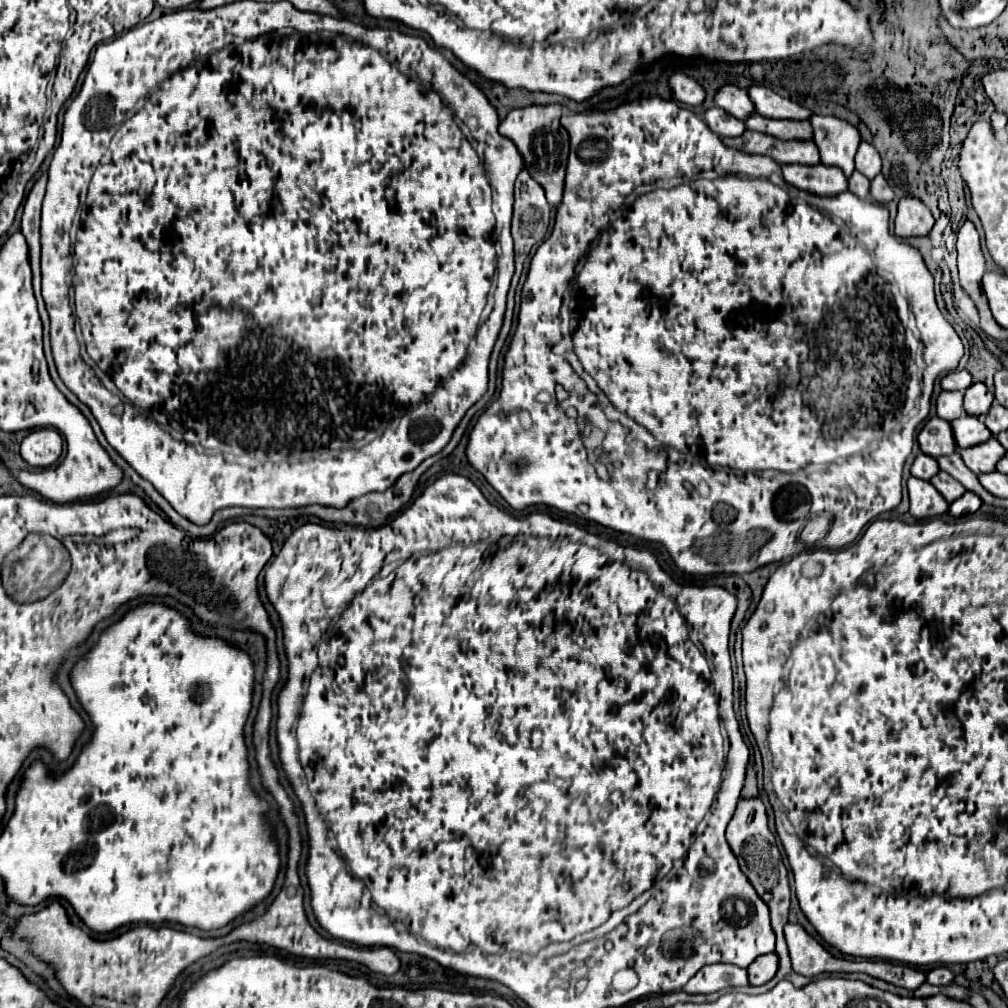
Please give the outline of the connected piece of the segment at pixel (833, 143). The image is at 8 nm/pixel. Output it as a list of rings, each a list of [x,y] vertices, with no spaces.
[[[813,114],[809,122],[813,126],[813,142],[819,148],[821,162],[825,166],[841,168],[843,174],[849,178],[855,170],[853,158],[861,142],[859,130],[853,124],[835,116]]]

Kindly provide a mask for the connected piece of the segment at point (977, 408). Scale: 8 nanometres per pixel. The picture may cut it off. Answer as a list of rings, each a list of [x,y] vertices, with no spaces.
[[[973,382],[965,390],[965,412],[971,416],[983,416],[993,404],[993,394],[985,388],[983,382]]]

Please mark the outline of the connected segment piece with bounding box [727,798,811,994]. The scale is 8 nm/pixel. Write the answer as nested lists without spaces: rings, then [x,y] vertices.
[[[757,798],[739,800],[737,810],[735,810],[735,814],[733,814],[733,818],[731,818],[729,826],[727,826],[727,842],[729,842],[731,850],[733,850],[733,854],[737,856],[743,874],[749,878],[749,882],[753,884],[753,888],[757,890],[761,900],[769,906],[771,928],[773,928],[775,938],[777,938],[777,942],[775,942],[775,954],[779,958],[777,974],[767,984],[763,984],[759,988],[747,986],[747,988],[743,988],[743,992],[745,994],[763,994],[763,992],[771,990],[779,980],[789,980],[795,988],[801,988],[801,986],[809,984],[811,980],[801,976],[801,974],[795,974],[793,968],[791,968],[791,962],[789,962],[789,952],[787,952],[787,944],[785,944],[785,938],[783,938],[783,926],[785,926],[787,916],[789,916],[789,880],[787,880],[787,868],[785,868],[783,858],[779,854],[775,836],[767,828],[767,814],[765,814],[765,806],[763,806],[761,800],[757,800]]]

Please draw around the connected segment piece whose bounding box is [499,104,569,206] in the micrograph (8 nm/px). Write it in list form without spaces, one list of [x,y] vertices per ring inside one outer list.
[[[547,104],[547,106],[525,106],[515,108],[507,114],[507,118],[499,124],[499,132],[513,140],[517,150],[521,152],[529,174],[543,186],[547,200],[551,206],[559,206],[563,196],[563,182],[565,182],[565,166],[569,154],[569,136],[565,128],[559,124],[561,118],[561,104]]]

